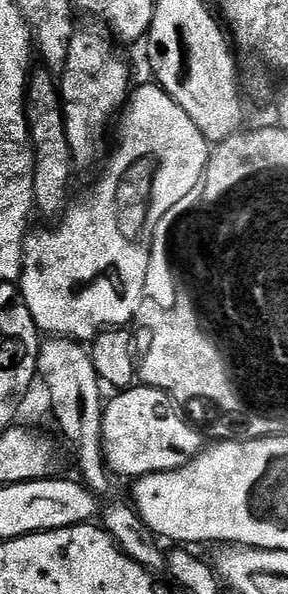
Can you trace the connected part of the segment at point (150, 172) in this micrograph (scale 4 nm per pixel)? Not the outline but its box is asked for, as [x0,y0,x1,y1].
[17,84,213,344]

